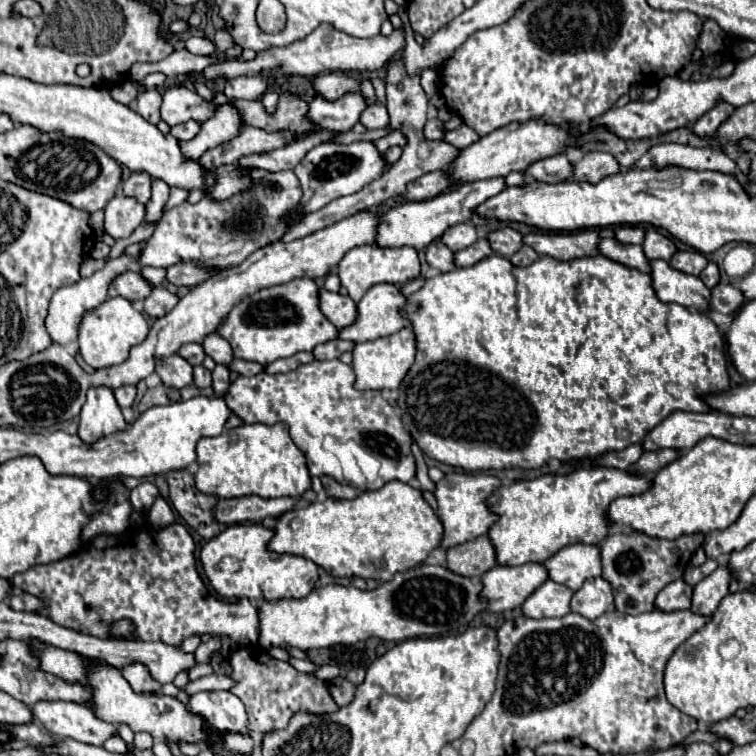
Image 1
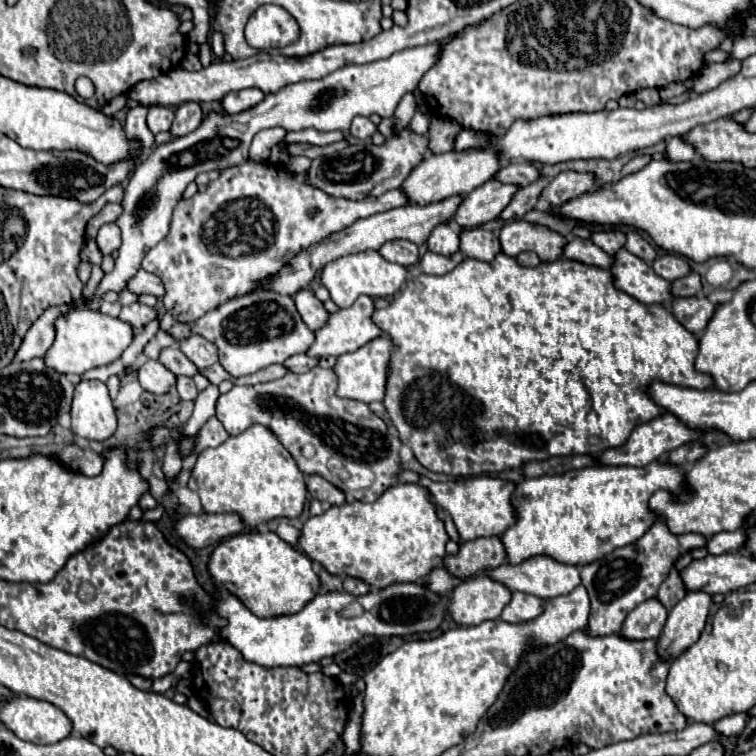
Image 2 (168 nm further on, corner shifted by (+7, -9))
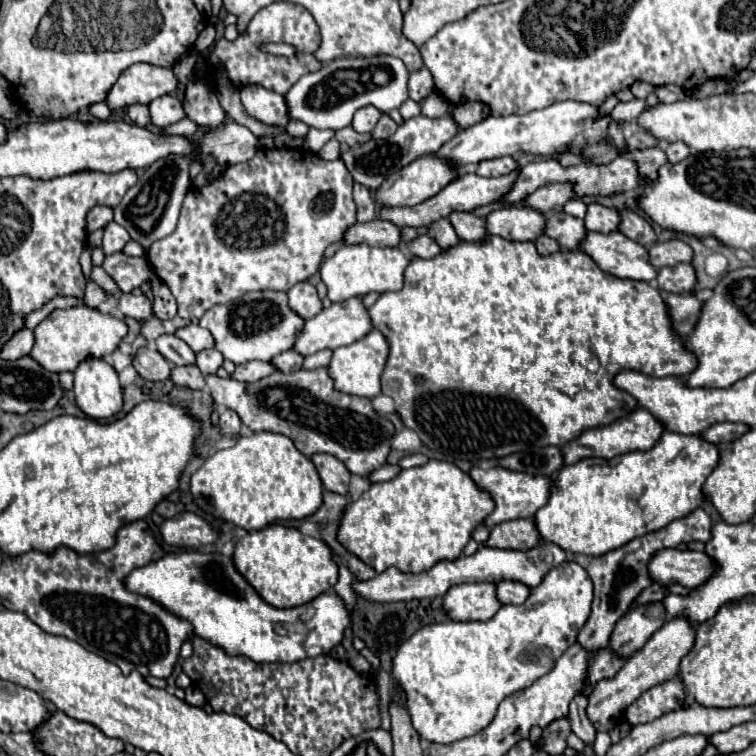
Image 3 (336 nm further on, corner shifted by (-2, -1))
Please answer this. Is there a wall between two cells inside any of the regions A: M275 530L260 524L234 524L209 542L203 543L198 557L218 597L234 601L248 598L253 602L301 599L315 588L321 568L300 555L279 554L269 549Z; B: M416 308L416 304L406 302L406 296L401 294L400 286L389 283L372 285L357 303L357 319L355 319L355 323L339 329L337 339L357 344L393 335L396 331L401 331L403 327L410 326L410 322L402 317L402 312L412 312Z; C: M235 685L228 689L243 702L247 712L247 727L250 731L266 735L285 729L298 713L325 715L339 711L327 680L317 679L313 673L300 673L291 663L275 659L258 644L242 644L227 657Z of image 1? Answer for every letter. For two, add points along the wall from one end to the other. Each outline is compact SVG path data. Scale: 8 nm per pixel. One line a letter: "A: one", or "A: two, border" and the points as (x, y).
A: one
B: one
C: one

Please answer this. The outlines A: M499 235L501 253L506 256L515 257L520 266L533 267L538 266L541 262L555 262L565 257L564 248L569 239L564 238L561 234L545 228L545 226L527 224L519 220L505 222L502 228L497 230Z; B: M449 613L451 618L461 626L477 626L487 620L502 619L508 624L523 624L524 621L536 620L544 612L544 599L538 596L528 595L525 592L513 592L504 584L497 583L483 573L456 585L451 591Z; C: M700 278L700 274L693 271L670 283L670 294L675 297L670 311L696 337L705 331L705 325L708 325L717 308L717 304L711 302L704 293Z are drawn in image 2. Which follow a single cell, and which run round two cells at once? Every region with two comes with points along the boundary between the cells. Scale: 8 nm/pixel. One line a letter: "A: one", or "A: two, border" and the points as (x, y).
A: two, border (514, 256), (521, 251), (527, 250), (532, 251), (541, 261)
B: two, border (512, 593), (500, 612), (500, 618)
C: two, border (704, 293), (689, 296), (675, 297)

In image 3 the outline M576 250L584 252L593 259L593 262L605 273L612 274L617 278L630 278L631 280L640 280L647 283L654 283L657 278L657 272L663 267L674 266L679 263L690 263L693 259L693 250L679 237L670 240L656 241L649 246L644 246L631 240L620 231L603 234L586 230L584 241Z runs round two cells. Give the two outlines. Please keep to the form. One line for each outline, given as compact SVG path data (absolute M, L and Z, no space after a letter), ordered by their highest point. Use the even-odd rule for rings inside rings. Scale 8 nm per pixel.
M586 230L584 241L576 250L584 252L605 273L654 283L657 270L649 263L647 246L631 240L620 231L603 234Z
M679 237L665 240L665 242L656 241L649 244L647 249L649 263L657 271L679 263L690 263L693 259L693 250Z

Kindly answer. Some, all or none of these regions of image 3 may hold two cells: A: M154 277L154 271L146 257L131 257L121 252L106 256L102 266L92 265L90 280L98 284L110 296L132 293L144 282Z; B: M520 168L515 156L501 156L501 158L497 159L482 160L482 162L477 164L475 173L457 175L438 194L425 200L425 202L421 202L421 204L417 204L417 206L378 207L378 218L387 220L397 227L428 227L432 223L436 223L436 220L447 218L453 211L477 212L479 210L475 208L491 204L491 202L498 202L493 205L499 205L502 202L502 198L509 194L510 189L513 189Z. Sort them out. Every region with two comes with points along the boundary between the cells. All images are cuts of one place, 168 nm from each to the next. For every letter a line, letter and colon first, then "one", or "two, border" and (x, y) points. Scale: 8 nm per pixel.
A: two, border (102, 266), (102, 269), (122, 292)
B: two, border (519, 169), (510, 171), (507, 174), (489, 177), (473, 173)

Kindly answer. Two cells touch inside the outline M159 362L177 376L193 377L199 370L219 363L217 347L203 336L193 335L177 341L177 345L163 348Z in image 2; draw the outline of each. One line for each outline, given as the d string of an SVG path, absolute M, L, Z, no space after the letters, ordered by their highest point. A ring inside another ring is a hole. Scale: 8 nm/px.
M193 335L184 340L177 341L177 347L199 370L210 368L213 364L219 363L217 347L203 336Z
M177 345L163 348L162 352L160 352L159 362L164 364L164 367L174 373L176 377L193 377L199 374L198 367L188 359L188 356L186 356Z

